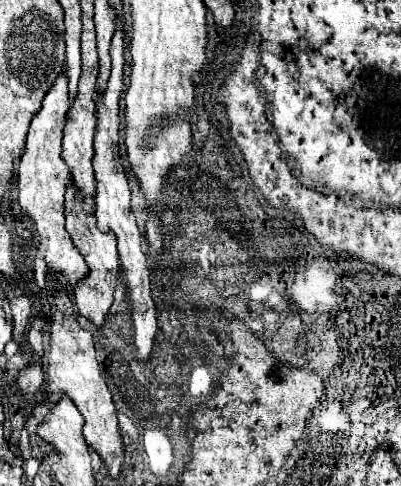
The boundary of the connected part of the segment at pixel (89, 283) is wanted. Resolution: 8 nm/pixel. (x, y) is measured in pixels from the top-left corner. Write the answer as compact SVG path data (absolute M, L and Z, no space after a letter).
M70 186L66 190L66 232L70 234L74 246L84 256L84 260L86 260L86 264L90 268L88 278L74 288L74 302L78 306L80 316L90 320L94 326L102 328L106 324L108 310L110 310L110 306L114 302L112 296L114 296L114 288L116 288L116 282L118 282L118 274L120 274L116 236L98 232L96 220L94 220L94 206L92 206L92 202L90 200L76 202L74 200L74 192L76 192L74 186Z

